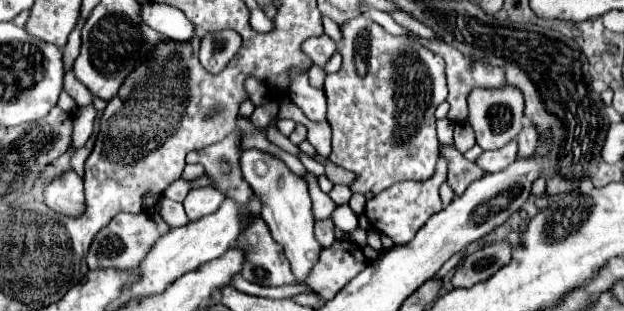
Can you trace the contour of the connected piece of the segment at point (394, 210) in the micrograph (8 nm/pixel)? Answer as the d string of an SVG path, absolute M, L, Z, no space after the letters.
M439 155L435 173L427 181L421 181L421 183L409 183L409 181L395 183L391 187L387 187L385 191L377 193L375 197L367 199L365 217L369 219L373 229L377 229L379 233L391 237L395 245L409 243L413 239L413 235L425 225L425 221L431 215L435 215L443 209L443 203L441 203L441 197L439 197L439 187L441 187L443 181L447 181L447 159L443 155Z

